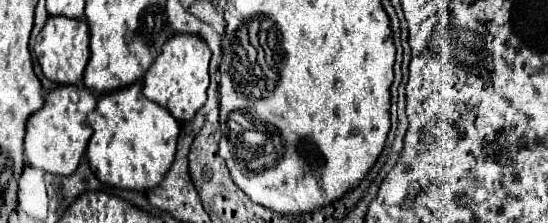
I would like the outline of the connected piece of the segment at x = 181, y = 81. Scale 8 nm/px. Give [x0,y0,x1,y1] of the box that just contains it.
[143,35,211,121]

